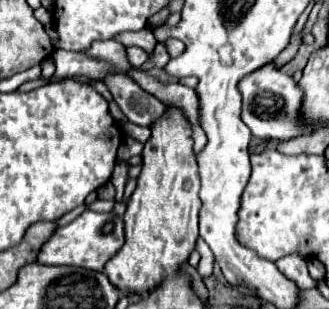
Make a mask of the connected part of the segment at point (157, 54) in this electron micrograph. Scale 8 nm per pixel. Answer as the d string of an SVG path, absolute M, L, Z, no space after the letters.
M158 42L153 55L138 70L150 70L152 68L163 68L169 61L169 54L163 43Z

